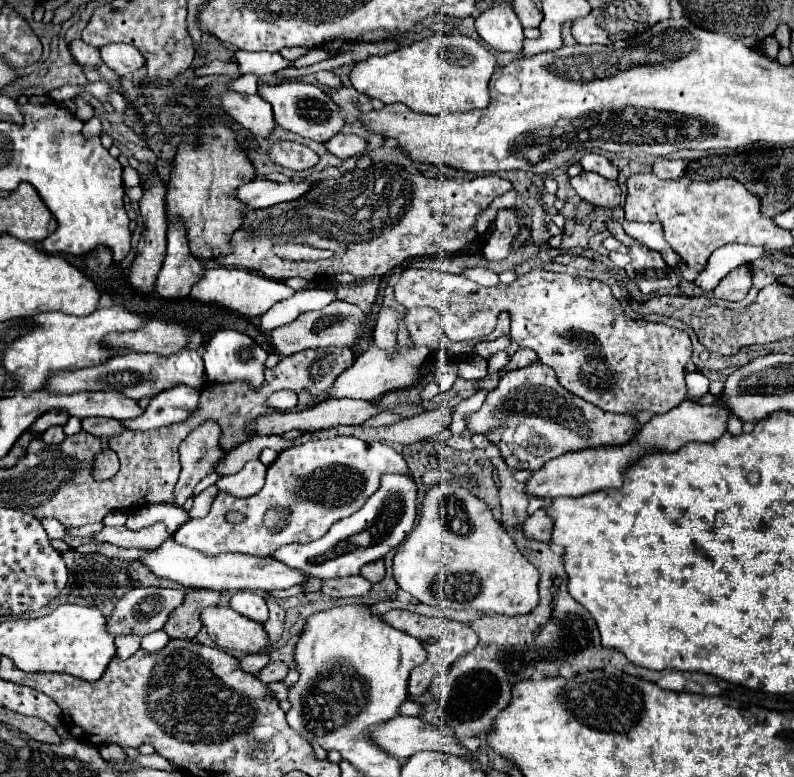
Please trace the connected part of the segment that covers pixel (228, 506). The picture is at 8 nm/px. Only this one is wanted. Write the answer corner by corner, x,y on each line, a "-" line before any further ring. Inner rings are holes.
344,435
314,439
282,451
268,467
266,483
256,495
238,499
228,493
218,493
210,513
180,525
174,539
206,555
248,553
254,557
272,557
278,547
320,539
336,521
356,513
378,489
384,473
410,475
402,455
386,443
366,443
-
226,511
240,511
246,515
246,521
230,525
226,521

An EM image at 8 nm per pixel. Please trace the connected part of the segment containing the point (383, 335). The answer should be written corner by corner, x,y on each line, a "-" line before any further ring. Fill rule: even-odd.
380,307
374,327
374,343
386,351
392,351
396,345
396,333
402,315
394,307

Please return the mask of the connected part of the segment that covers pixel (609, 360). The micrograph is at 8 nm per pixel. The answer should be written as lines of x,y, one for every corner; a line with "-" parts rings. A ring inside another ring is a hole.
406,269
394,287
394,297
406,309
434,307
442,313
442,321
448,323
448,339
470,341
484,339
496,329
496,319
502,311
512,315
512,339
520,347
528,347
538,353
538,361
552,367
562,387
570,393
614,413
668,413
686,399
686,363
692,355
692,343
686,331
668,327
664,323
652,323
632,319
624,313
620,301
612,295
612,289
590,277
554,273
546,269
532,269
510,285
498,283
496,287
480,287
462,275
452,275
436,269

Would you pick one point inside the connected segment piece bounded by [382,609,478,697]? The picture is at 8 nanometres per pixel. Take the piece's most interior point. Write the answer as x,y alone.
445,640

